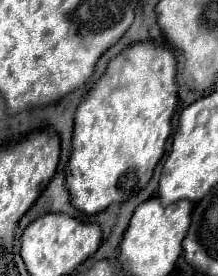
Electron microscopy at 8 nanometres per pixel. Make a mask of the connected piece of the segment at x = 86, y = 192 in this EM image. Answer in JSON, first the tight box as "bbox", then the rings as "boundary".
{"bbox":[67,41,177,213],"boundary":[[[139,41],[115,55],[101,79],[83,97],[75,111],[75,135],[73,153],[67,163],[67,189],[71,203],[87,213],[99,213],[111,203],[123,203],[139,193],[151,179],[155,165],[161,161],[165,143],[171,135],[171,117],[177,107],[177,59],[173,51],[155,41]]]}

